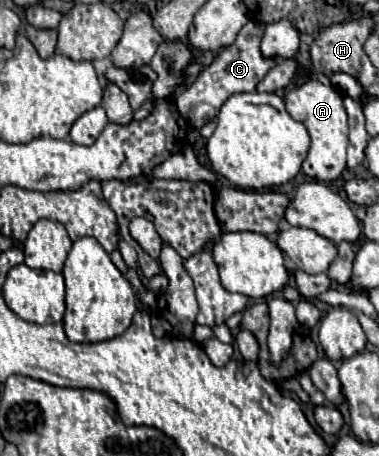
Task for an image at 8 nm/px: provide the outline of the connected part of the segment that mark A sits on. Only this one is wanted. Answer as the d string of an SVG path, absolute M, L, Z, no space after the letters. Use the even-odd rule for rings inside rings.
M311 79L309 83L303 83L301 87L289 89L285 95L285 105L289 115L295 121L301 121L309 135L311 135L311 147L303 161L303 173L311 179L319 181L335 181L345 169L347 163L347 145L349 145L349 125L347 125L347 113L343 107L343 97L337 89L331 85L321 83L319 79Z

